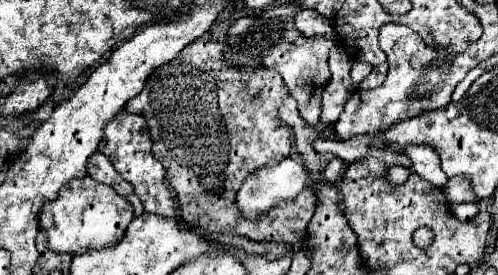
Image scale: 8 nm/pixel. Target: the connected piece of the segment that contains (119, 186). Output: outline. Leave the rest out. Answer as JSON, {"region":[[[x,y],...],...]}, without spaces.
{"region":[[[94,153],[90,157],[88,175],[92,175],[96,181],[100,181],[104,185],[110,185],[120,195],[130,195],[132,193],[132,185],[128,181],[124,181],[120,177],[120,173],[116,173],[116,169],[110,165],[110,161],[104,155],[100,155],[100,153]]]}

